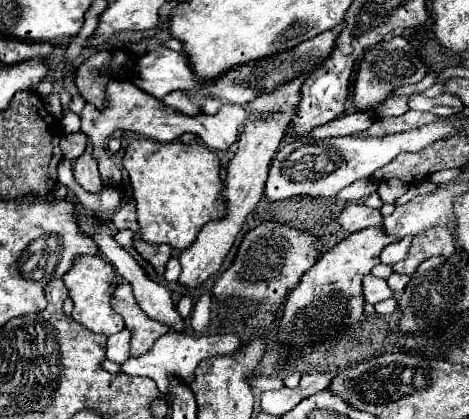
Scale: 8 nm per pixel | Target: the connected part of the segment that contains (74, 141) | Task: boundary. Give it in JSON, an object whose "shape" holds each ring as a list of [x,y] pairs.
{"shape":[[[82,132],[64,134],[60,140],[62,156],[68,160],[76,160],[82,155],[87,146],[87,136]]]}

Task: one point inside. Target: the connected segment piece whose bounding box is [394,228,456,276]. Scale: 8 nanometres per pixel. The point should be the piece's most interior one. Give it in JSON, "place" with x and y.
{"place":[437,241]}

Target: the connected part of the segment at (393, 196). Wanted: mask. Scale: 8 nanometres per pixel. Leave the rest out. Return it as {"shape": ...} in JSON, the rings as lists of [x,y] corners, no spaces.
{"shape":[[[398,179],[380,182],[377,193],[383,203],[395,204],[396,200],[408,191],[408,185]]]}

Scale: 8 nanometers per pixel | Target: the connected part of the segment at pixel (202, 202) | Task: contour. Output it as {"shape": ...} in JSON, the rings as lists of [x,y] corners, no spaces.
{"shape":[[[134,138],[126,146],[122,164],[130,176],[136,202],[136,222],[144,242],[168,244],[176,250],[184,250],[194,244],[204,224],[210,220],[222,220],[226,216],[220,158],[204,144]]]}

